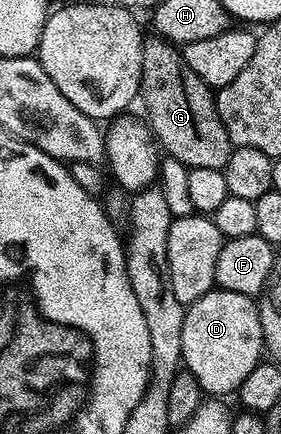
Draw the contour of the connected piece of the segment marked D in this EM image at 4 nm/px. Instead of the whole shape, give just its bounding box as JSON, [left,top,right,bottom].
[181,288,264,396]

